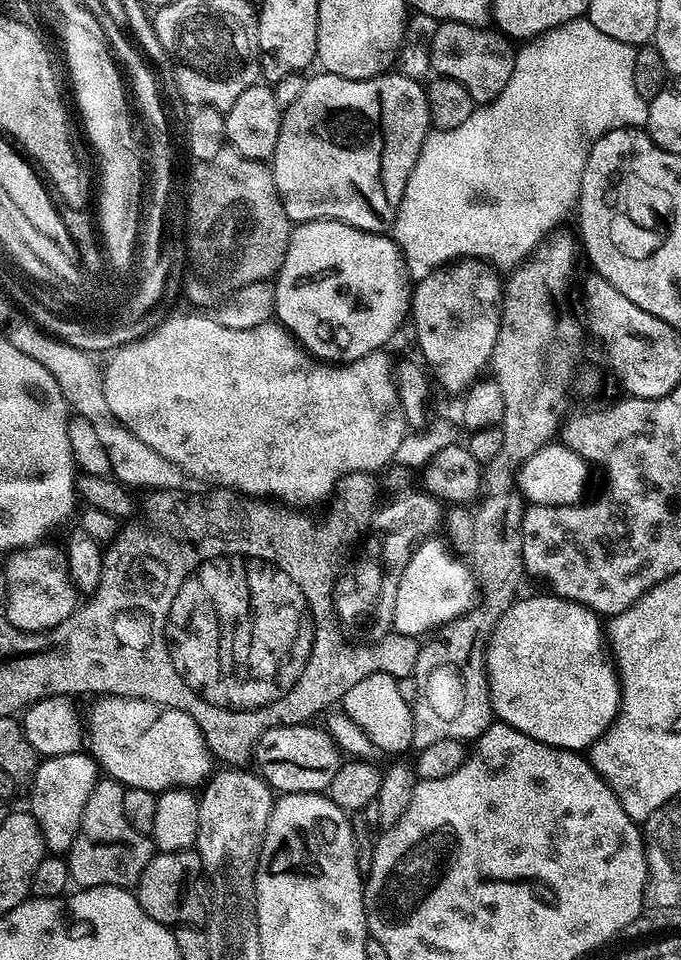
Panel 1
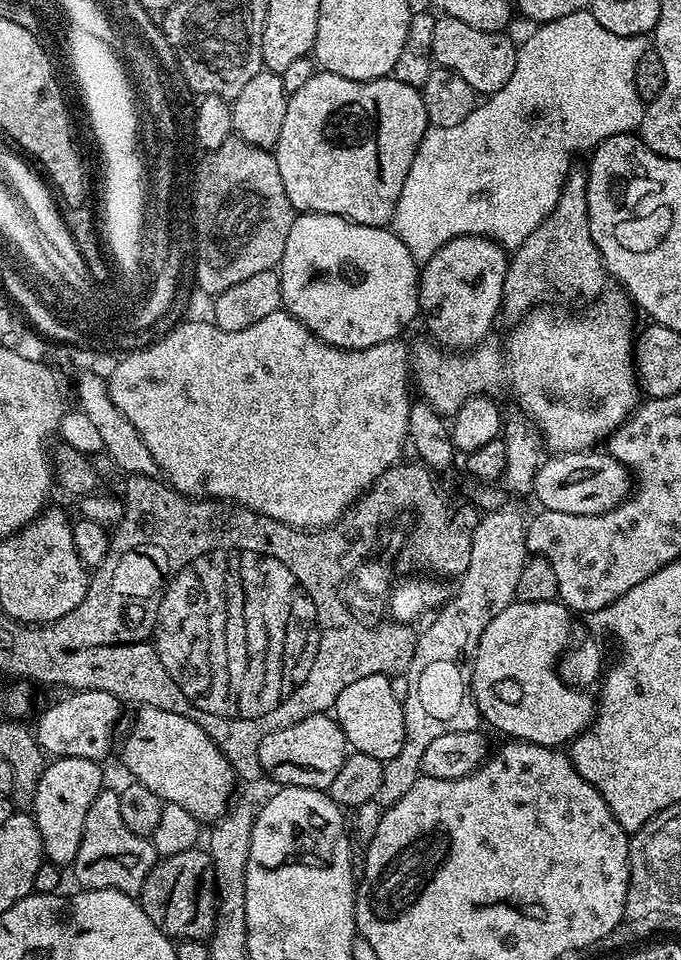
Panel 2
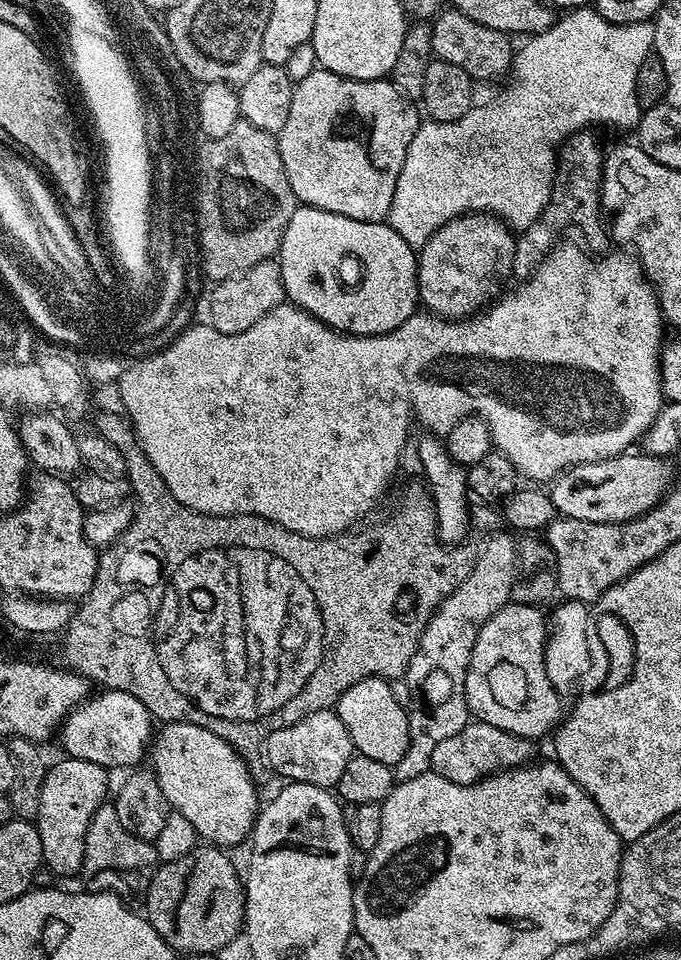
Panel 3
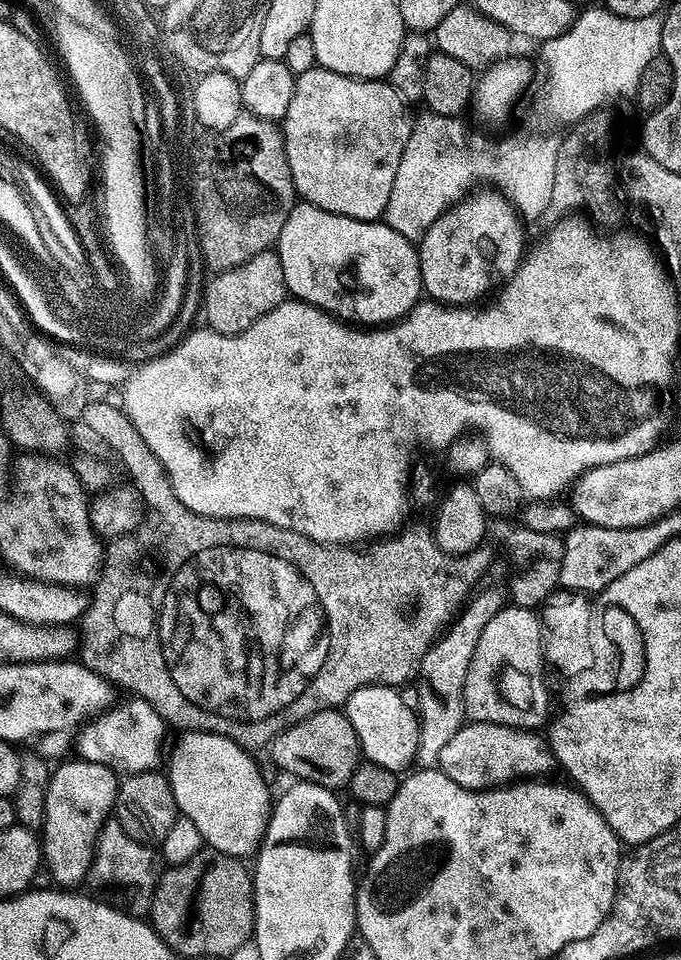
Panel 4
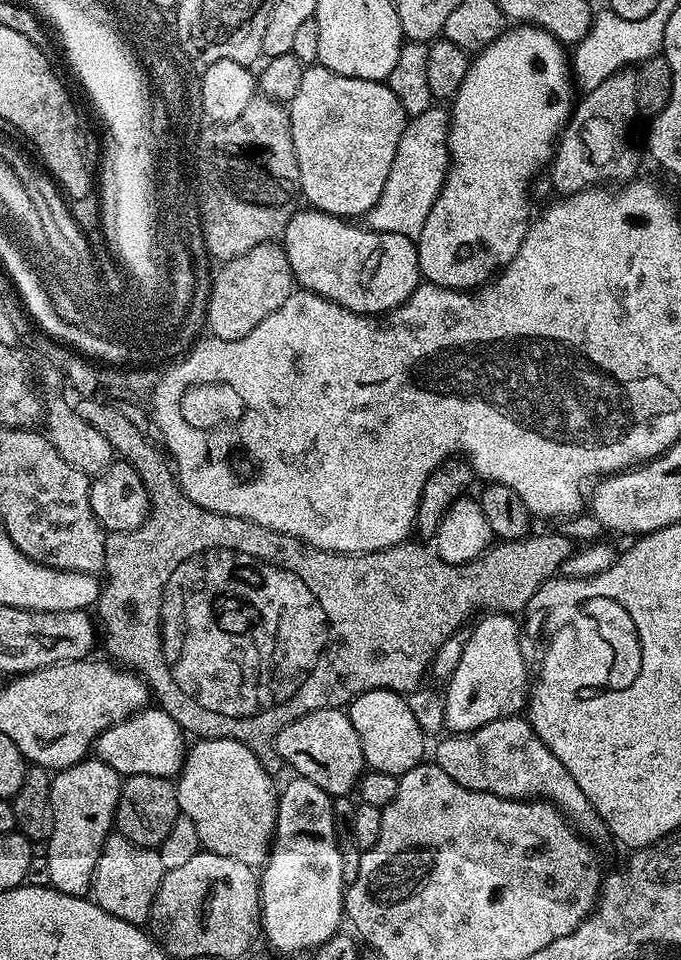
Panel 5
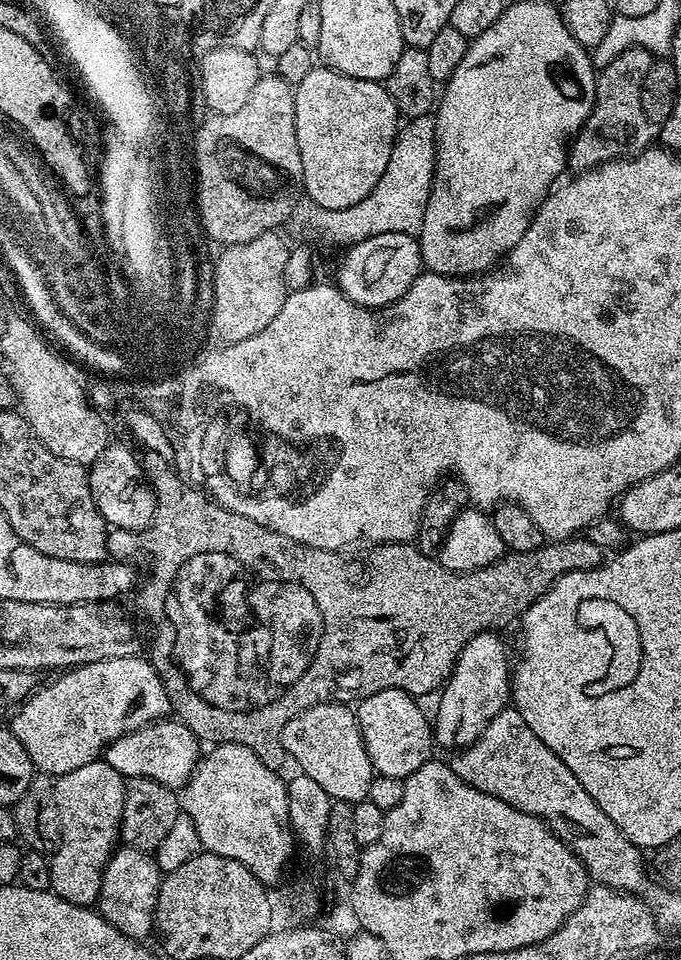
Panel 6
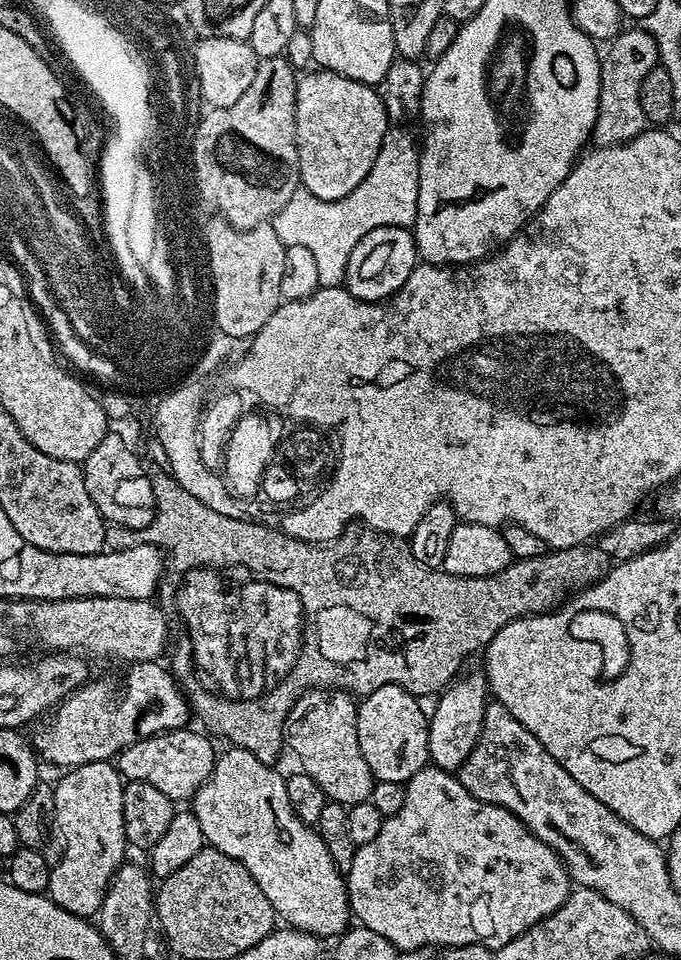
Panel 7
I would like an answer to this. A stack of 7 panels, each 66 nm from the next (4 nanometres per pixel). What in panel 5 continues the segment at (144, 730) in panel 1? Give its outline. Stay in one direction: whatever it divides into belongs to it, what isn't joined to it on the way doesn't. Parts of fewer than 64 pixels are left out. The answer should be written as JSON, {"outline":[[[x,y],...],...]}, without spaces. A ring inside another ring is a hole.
{"outline":[[[200,738],[195,743],[187,749],[184,767],[178,773],[176,793],[180,795],[181,813],[194,822],[207,851],[226,854],[226,858],[238,858],[238,862],[253,866],[263,865],[276,834],[277,781],[242,742]]]}

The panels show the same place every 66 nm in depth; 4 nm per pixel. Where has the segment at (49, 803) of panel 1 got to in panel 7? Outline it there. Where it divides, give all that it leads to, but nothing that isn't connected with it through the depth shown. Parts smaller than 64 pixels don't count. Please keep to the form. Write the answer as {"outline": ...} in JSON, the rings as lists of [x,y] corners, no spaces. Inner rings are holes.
{"outline":[[[95,760],[89,764],[83,764],[77,768],[67,769],[60,781],[55,781],[56,797],[55,827],[60,828],[64,853],[60,855],[57,864],[52,865],[50,882],[46,893],[48,899],[53,900],[62,910],[66,910],[75,916],[92,918],[99,913],[102,906],[102,898],[106,898],[106,890],[114,878],[116,869],[125,863],[124,848],[124,819],[122,818],[122,798],[124,797],[125,781],[120,775],[119,767],[115,763],[106,760]]]}

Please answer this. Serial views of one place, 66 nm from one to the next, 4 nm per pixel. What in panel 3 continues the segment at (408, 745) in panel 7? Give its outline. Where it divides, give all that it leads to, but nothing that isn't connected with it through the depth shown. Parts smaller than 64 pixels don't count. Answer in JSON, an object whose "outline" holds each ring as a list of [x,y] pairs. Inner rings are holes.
{"outline":[[[372,676],[350,686],[350,690],[346,690],[335,704],[334,711],[342,718],[352,739],[352,747],[359,755],[395,766],[406,754],[410,740],[409,713],[394,698],[389,681]]]}

